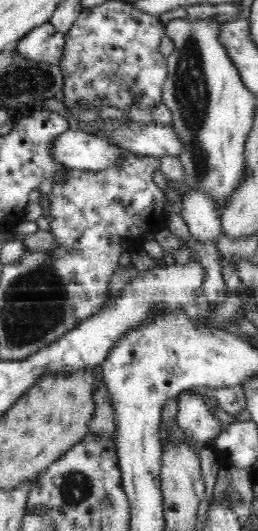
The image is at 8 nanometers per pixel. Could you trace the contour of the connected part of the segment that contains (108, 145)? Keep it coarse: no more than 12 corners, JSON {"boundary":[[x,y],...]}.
{"boundary":[[68,130],[51,156],[70,169],[120,163],[122,148],[100,136]]}

